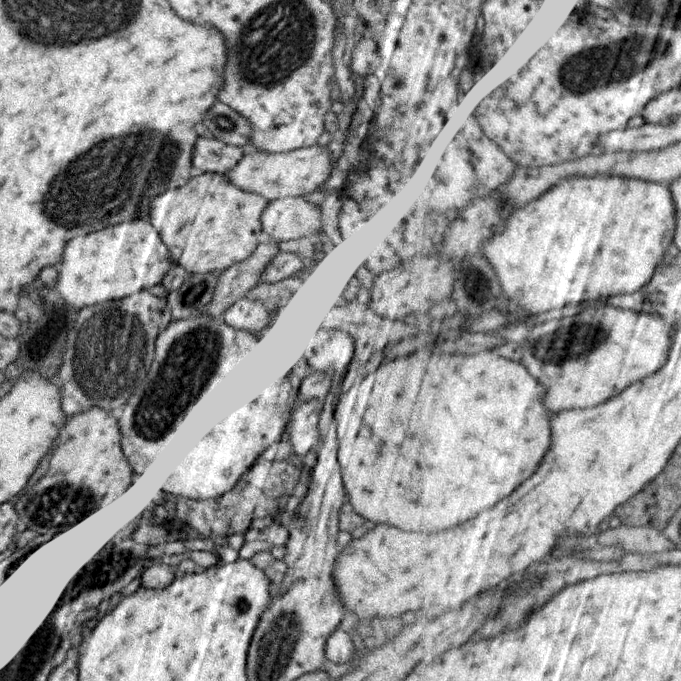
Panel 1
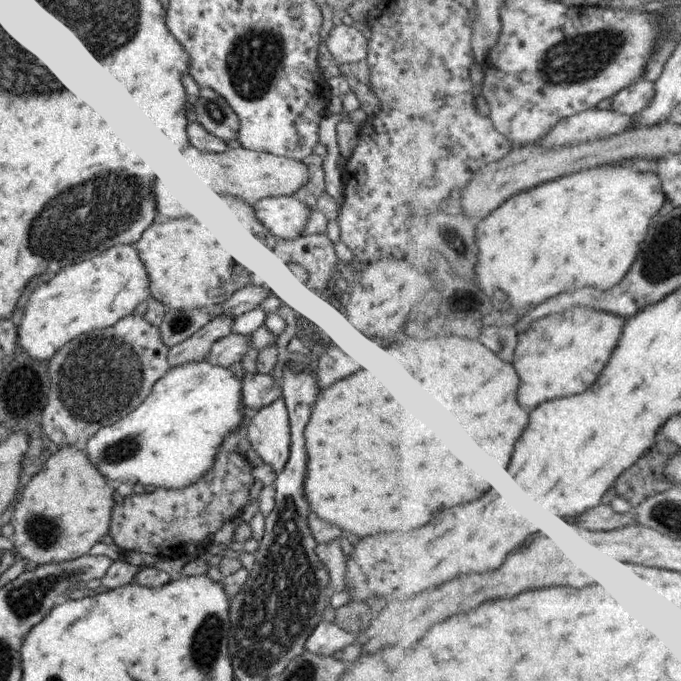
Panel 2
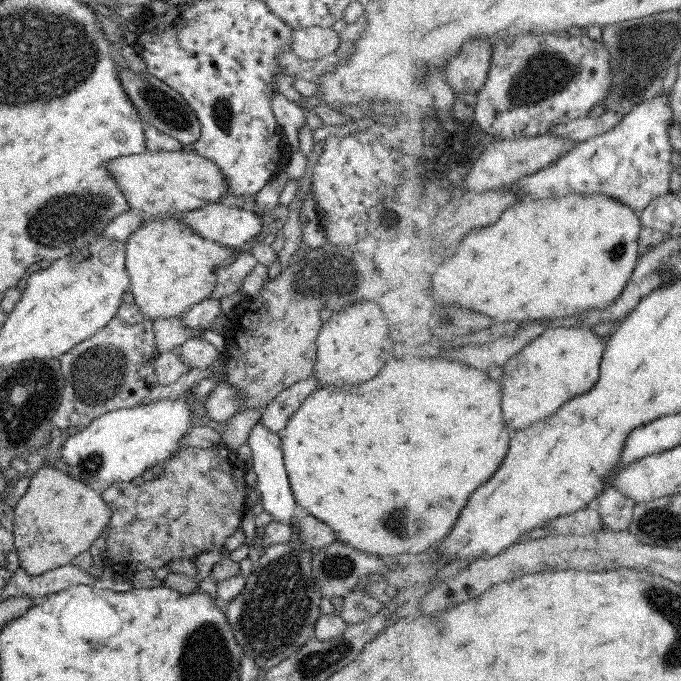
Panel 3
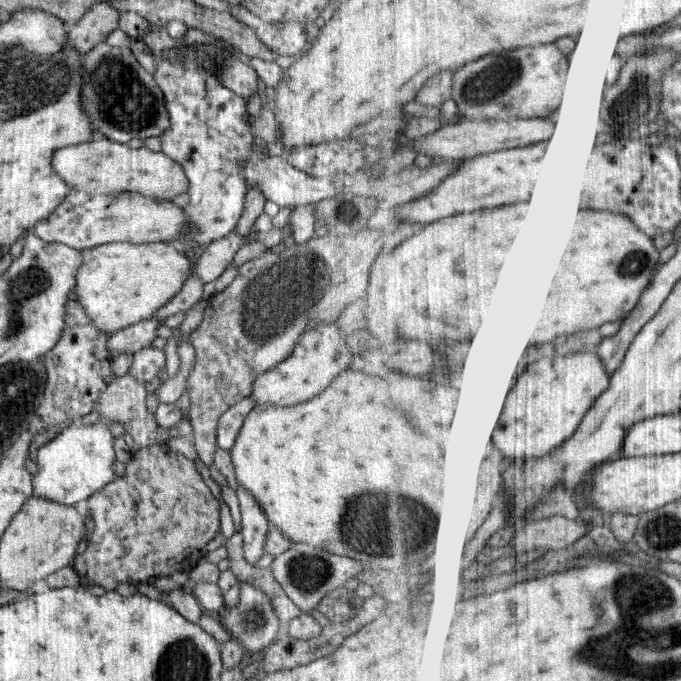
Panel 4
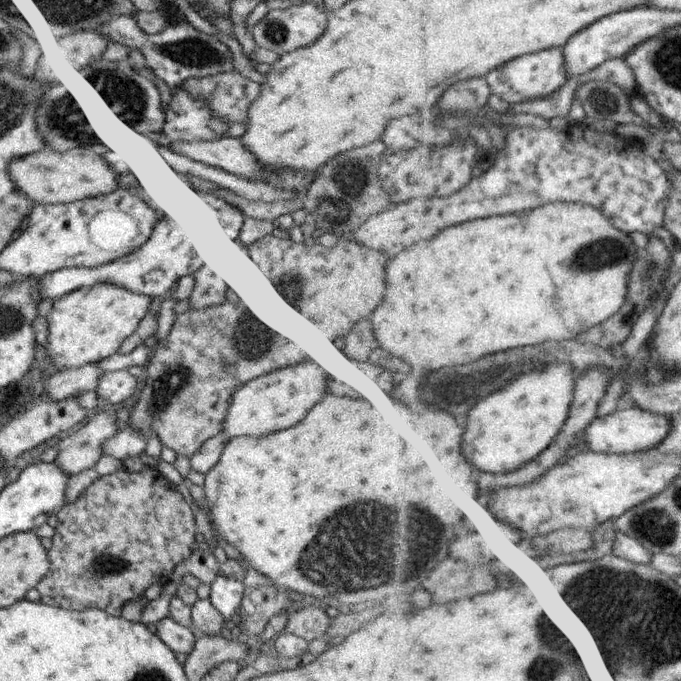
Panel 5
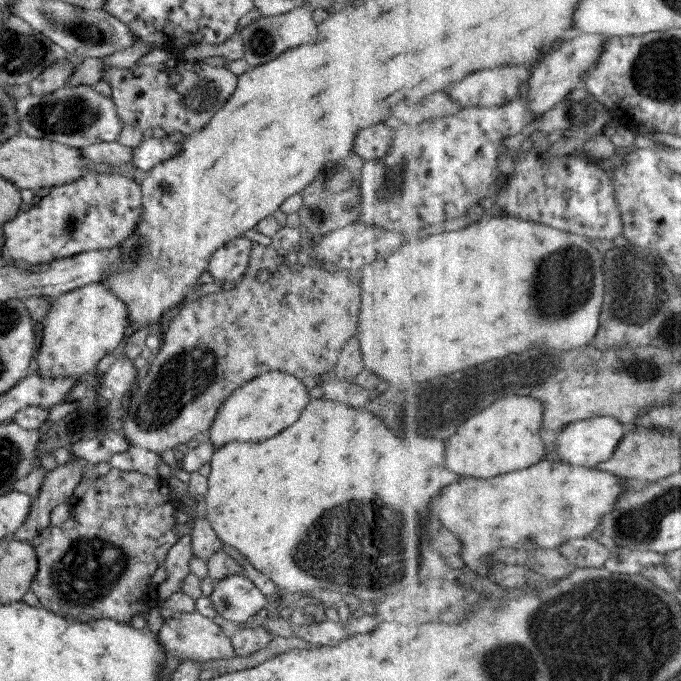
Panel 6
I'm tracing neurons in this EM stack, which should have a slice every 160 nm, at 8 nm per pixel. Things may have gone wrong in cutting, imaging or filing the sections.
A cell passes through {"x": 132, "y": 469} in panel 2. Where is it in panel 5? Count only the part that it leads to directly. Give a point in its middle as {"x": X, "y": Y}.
{"x": 22, "y": 506}

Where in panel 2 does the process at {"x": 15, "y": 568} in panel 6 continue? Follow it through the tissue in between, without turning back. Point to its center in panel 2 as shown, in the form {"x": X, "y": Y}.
{"x": 65, "y": 509}

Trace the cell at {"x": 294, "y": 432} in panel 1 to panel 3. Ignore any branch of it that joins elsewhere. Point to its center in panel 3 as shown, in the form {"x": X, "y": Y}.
{"x": 272, "y": 483}

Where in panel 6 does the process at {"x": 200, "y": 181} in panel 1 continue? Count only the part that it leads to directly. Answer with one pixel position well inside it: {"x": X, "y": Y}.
{"x": 81, "y": 328}

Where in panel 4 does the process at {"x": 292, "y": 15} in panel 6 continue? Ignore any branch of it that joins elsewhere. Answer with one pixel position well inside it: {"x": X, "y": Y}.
{"x": 287, "y": 38}

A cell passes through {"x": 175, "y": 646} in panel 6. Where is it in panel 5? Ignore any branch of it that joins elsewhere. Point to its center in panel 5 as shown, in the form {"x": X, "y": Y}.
{"x": 179, "y": 639}

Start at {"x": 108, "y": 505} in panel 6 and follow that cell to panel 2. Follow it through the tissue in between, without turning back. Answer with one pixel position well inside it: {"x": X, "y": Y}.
{"x": 138, "y": 525}

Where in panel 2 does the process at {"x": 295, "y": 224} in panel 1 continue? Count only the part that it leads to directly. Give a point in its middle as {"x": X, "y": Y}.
{"x": 284, "y": 217}

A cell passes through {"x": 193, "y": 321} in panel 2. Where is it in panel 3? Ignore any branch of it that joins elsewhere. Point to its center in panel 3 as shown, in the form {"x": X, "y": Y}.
{"x": 170, "y": 332}

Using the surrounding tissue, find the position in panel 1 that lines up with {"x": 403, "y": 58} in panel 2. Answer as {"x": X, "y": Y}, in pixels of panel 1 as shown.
{"x": 395, "y": 62}

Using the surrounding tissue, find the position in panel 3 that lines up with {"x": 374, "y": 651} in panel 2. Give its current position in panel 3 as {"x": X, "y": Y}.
{"x": 382, "y": 643}

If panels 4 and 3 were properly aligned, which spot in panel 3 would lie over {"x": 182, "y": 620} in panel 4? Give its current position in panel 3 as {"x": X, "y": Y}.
{"x": 189, "y": 622}

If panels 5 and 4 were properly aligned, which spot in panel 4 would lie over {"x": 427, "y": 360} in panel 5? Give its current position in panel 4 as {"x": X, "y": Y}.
{"x": 399, "y": 357}

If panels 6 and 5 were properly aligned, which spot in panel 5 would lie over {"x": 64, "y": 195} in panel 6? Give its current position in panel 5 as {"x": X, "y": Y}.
{"x": 48, "y": 208}

